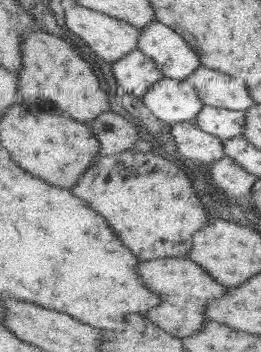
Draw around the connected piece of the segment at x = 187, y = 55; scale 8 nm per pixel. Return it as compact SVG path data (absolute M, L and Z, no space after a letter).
M157 20L151 21L146 27L139 28L136 50L152 59L163 77L184 81L195 69L199 68L201 62L199 57L188 47L188 44L169 27Z

